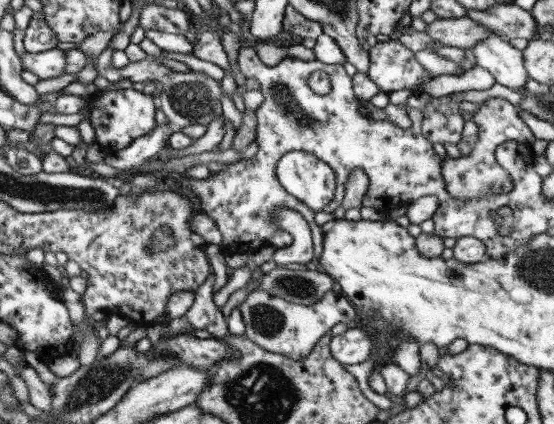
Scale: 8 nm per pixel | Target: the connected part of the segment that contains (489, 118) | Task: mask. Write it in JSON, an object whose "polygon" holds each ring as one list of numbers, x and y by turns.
{"polygon":[[489,97,484,102,477,105,477,110,470,117,471,123,475,123,477,126,477,136,470,154,468,156,460,155,457,158,451,158,448,155,440,157,440,174,444,179,445,189,455,199,478,200,477,196,484,198,512,190,512,180,494,159,494,149,500,143,511,140,531,147,535,139,510,101,499,97]]}

